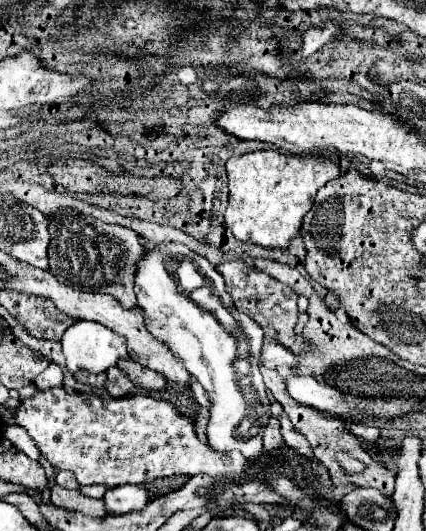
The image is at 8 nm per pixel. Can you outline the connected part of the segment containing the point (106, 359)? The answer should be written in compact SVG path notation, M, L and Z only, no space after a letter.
M92 321L74 323L62 337L62 351L70 373L78 369L102 373L116 365L118 359L128 357L126 339Z

